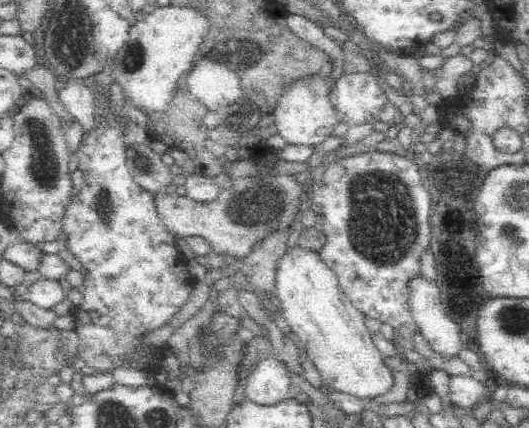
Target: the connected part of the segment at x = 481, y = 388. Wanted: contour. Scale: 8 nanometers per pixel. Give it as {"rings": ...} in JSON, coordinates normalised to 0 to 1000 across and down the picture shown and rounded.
{"rings":[[[853,879],[847,935],[868,956],[892,956],[915,939],[919,897],[885,879]]]}

